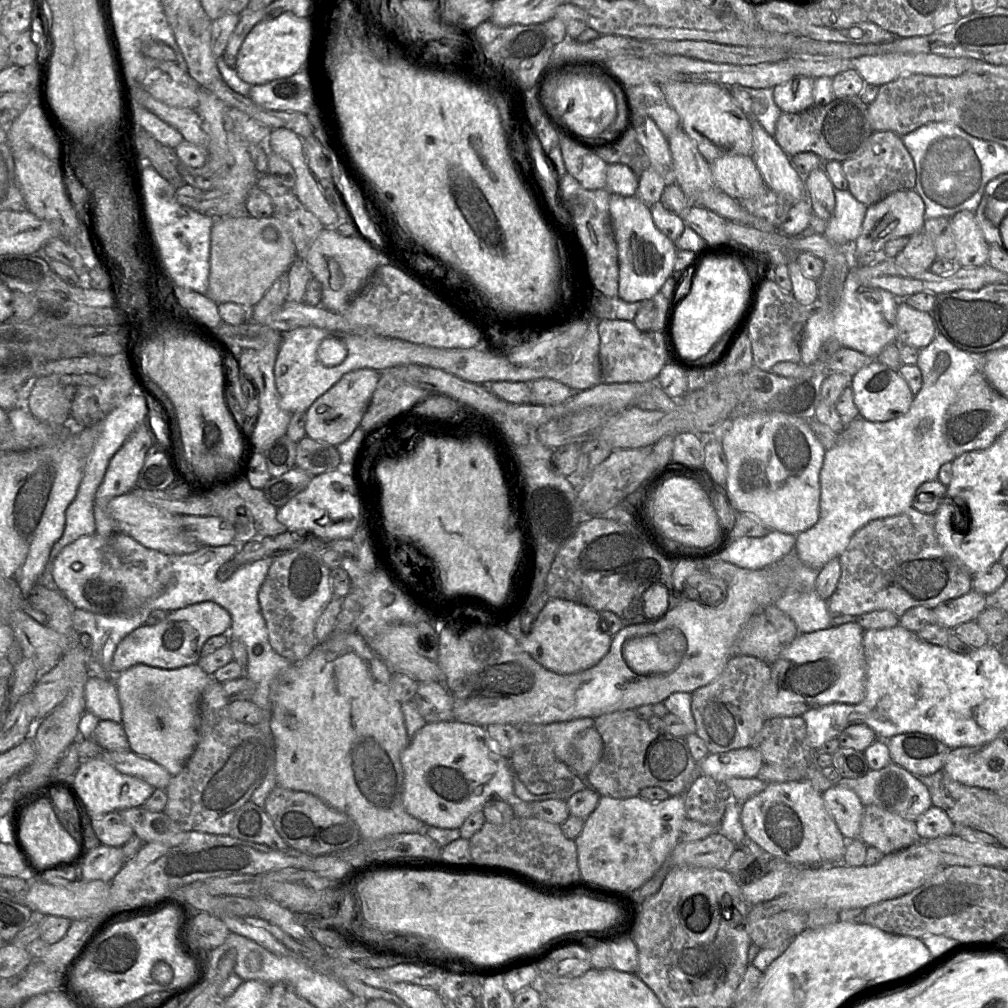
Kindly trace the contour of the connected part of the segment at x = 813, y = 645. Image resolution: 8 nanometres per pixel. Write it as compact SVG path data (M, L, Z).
M855 621L812 633L800 633L771 665L771 678L760 701L765 717L796 717L832 703L861 702L866 695L867 679L864 632Z

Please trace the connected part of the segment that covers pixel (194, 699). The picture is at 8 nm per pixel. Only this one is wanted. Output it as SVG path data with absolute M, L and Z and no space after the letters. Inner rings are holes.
M197 664L178 669L134 665L114 677L130 751L178 775L198 742L199 702L211 680Z

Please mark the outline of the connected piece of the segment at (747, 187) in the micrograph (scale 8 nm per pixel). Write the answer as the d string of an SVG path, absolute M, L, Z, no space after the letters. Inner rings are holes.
M727 155L710 163L715 185L736 200L753 196L765 183L751 155Z

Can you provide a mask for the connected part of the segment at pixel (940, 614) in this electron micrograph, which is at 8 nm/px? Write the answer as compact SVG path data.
M974 589L970 592L933 608L936 624L955 629L958 625L975 621L977 616L986 609L986 595Z

